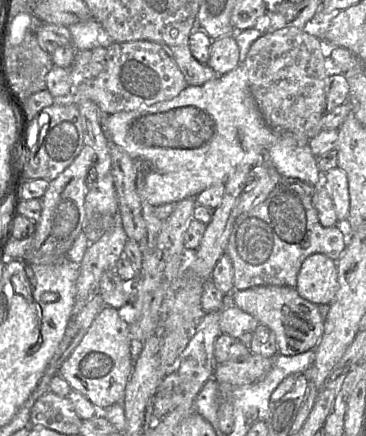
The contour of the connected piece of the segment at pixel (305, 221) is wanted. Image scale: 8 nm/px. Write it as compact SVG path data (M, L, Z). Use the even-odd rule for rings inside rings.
M277 184L267 198L248 212L240 214L234 222L229 236L226 253L233 269L234 290L244 290L254 286L277 285L295 287L297 275L305 258L321 253L337 261L348 242L348 233L343 225L323 227L307 194L298 184Z

